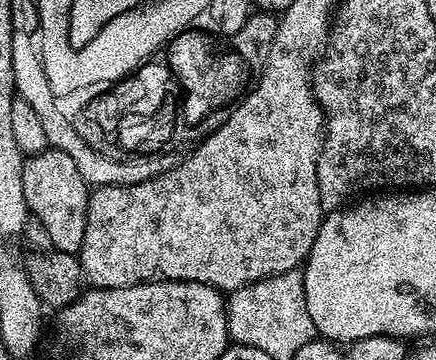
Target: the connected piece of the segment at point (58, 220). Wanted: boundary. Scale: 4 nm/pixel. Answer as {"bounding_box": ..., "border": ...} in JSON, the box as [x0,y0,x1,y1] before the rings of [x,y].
{"bounding_box":[23,147,91,254],"border":[[[52,147],[25,157],[23,167],[23,199],[27,199],[29,212],[41,221],[51,235],[58,250],[80,254],[83,237],[87,231],[87,211],[91,186],[79,175],[75,159],[67,151]]]}

